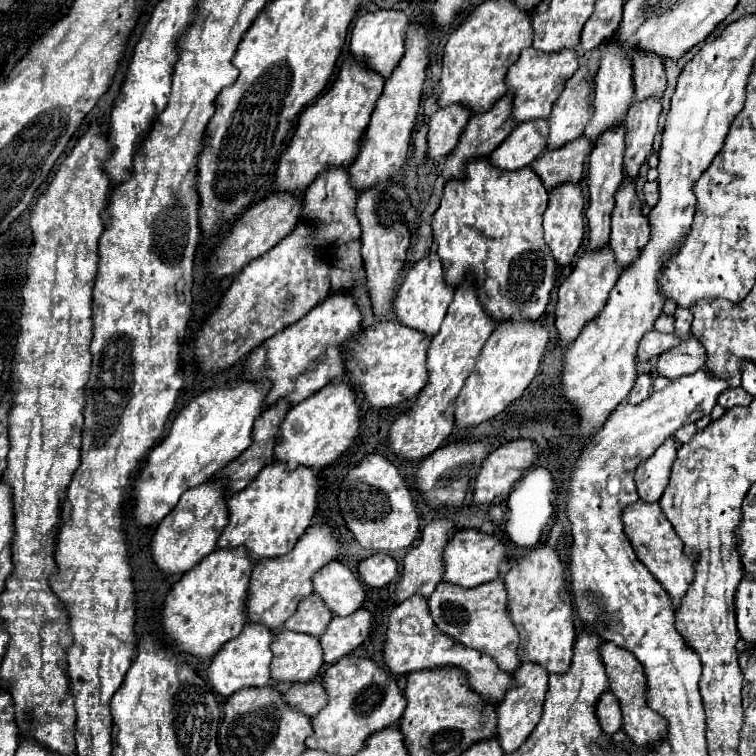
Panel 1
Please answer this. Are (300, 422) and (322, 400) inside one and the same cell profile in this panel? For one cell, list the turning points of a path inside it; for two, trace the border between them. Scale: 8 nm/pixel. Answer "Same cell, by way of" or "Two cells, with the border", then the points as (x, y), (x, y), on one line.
Same cell, by way of (301, 412)

